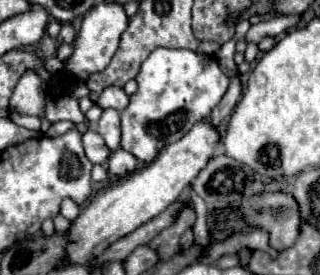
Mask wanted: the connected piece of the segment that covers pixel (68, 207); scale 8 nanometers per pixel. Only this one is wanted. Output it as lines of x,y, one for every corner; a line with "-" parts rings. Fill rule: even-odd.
64,200
62,206
60,206
60,214
66,218
66,220
74,220
78,214
80,214
80,208
72,202
72,200

